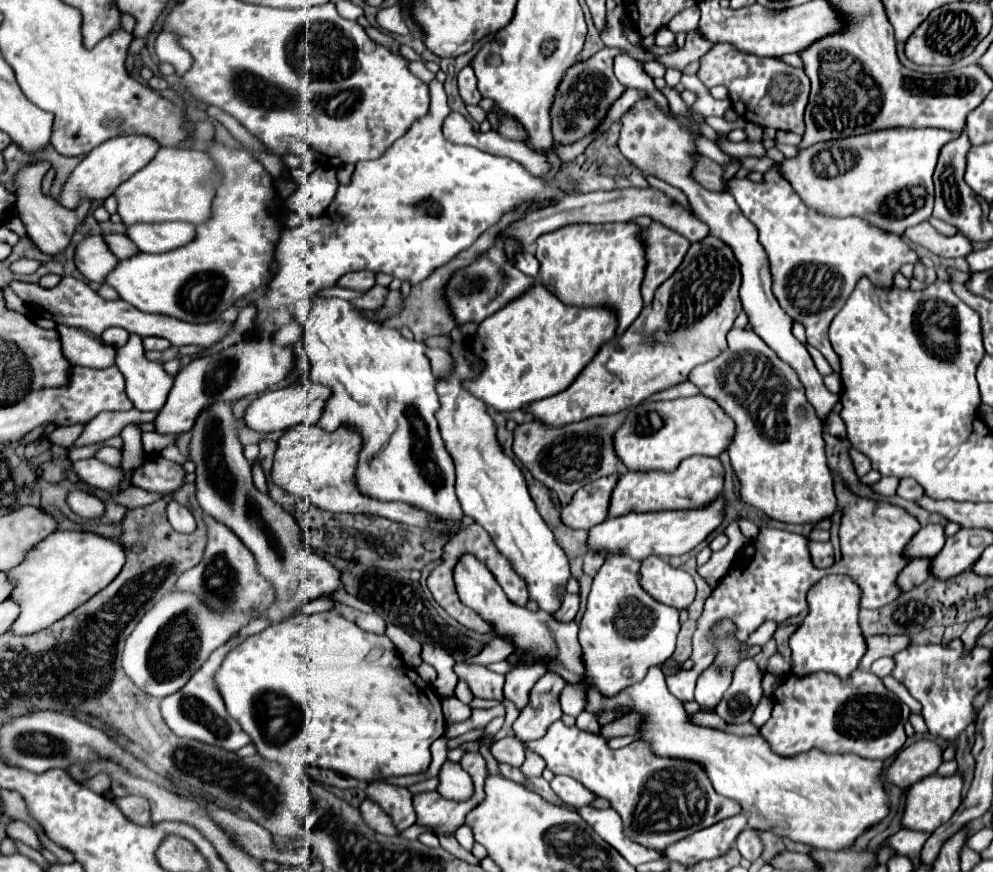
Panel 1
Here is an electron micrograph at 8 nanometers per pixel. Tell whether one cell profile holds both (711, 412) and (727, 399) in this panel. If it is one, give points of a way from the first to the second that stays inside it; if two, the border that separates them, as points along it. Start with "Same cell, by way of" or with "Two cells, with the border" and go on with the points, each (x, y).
Two cells, with the border (700, 394), (715, 400), (718, 406), (735, 422), (734, 435), (728, 444), (727, 451)

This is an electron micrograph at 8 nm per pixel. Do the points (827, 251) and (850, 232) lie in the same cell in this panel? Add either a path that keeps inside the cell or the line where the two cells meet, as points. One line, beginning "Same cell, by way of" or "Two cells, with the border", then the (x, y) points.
Same cell, by way of (837, 242)

